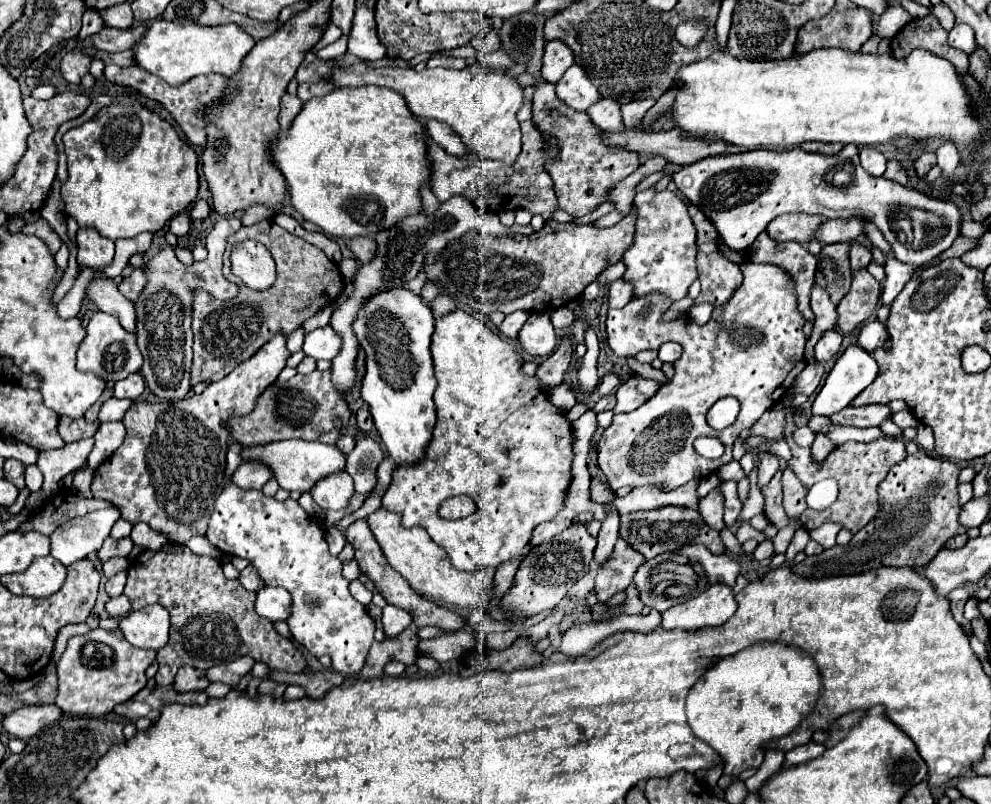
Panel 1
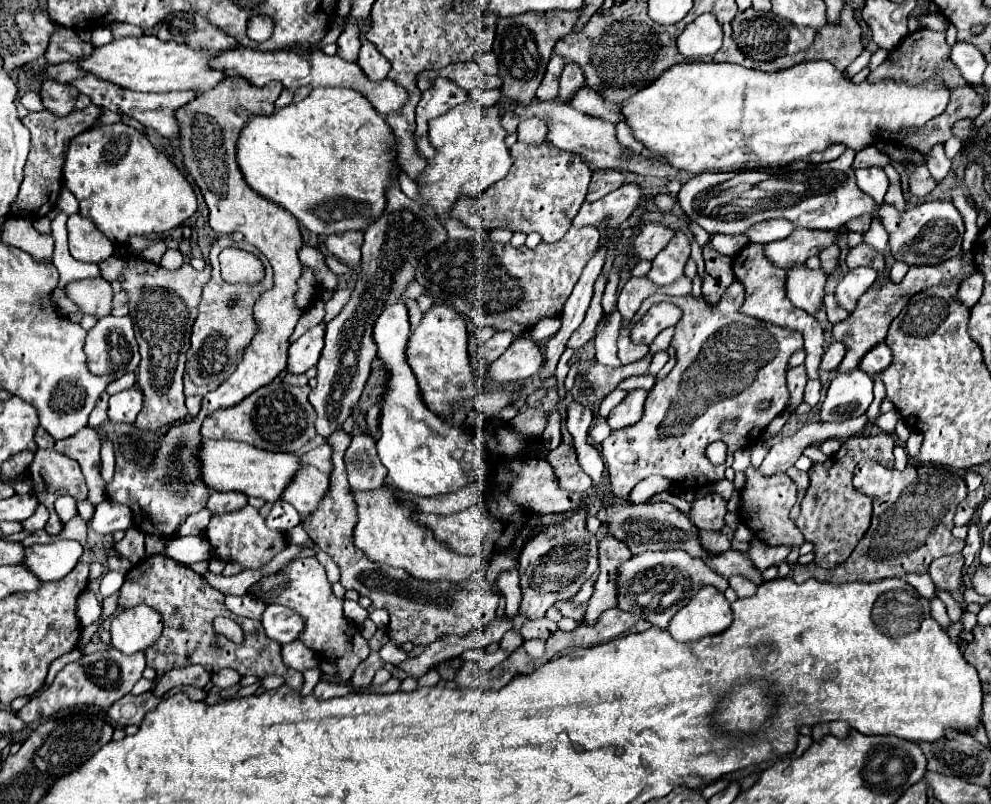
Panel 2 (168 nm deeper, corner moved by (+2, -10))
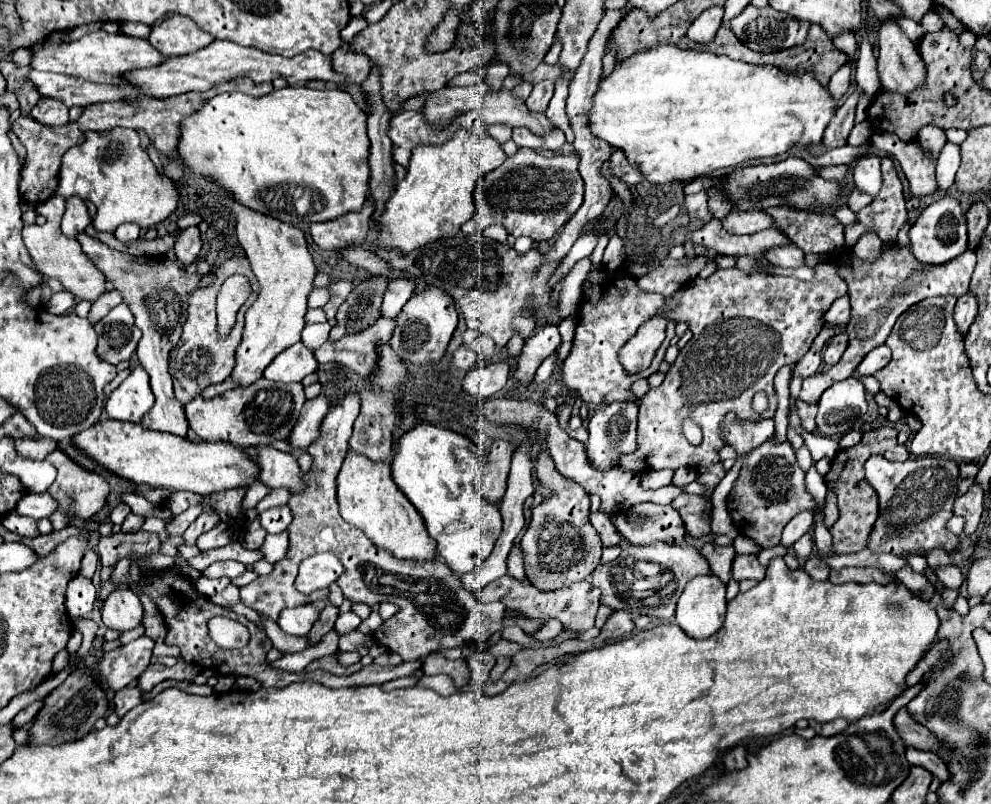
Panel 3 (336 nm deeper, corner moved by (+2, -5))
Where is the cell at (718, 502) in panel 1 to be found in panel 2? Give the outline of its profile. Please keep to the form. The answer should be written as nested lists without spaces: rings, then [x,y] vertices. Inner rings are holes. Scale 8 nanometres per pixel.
[[[702,532],[700,534],[700,544],[712,556],[722,554],[730,548],[730,540],[726,536],[722,536],[720,532]]]

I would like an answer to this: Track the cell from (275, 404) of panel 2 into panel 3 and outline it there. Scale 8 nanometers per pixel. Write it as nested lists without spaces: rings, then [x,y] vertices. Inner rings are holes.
[[[264,377],[246,389],[226,391],[210,401],[196,397],[186,405],[186,417],[194,433],[204,441],[226,441],[238,447],[270,445],[274,441],[286,441],[290,429],[298,421],[298,413],[304,405],[304,385],[302,383],[278,383],[266,381]]]

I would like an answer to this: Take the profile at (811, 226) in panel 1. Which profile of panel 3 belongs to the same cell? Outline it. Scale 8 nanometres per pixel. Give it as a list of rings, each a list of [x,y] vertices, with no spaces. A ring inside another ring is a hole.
[[[730,211],[728,217],[722,221],[722,225],[728,233],[750,235],[750,233],[758,233],[772,227],[774,219],[766,211],[746,211],[746,213]]]

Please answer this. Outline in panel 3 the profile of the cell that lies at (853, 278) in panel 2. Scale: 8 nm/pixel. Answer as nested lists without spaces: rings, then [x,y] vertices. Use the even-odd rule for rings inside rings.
[[[842,295],[832,303],[832,307],[826,313],[826,325],[848,323],[848,319],[850,319],[850,301],[848,299],[850,299],[848,295]]]

